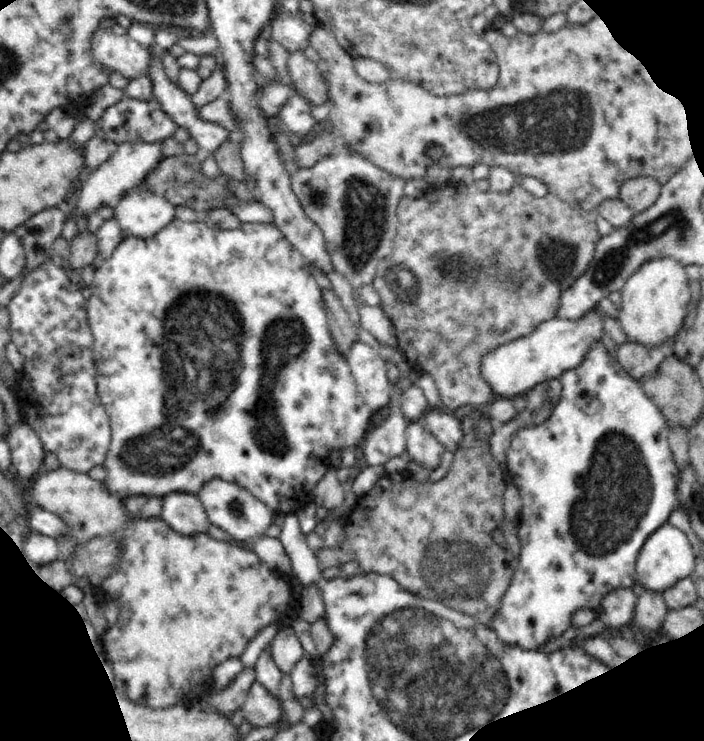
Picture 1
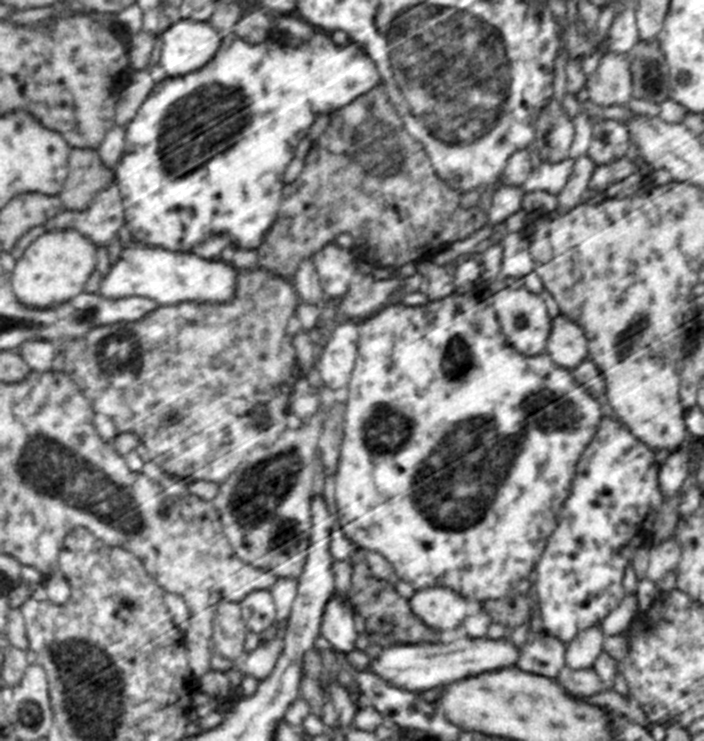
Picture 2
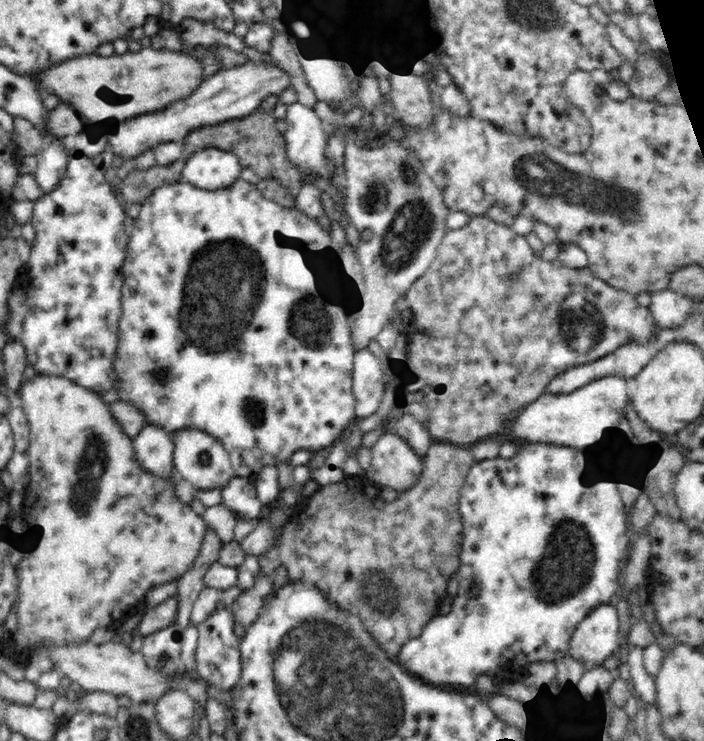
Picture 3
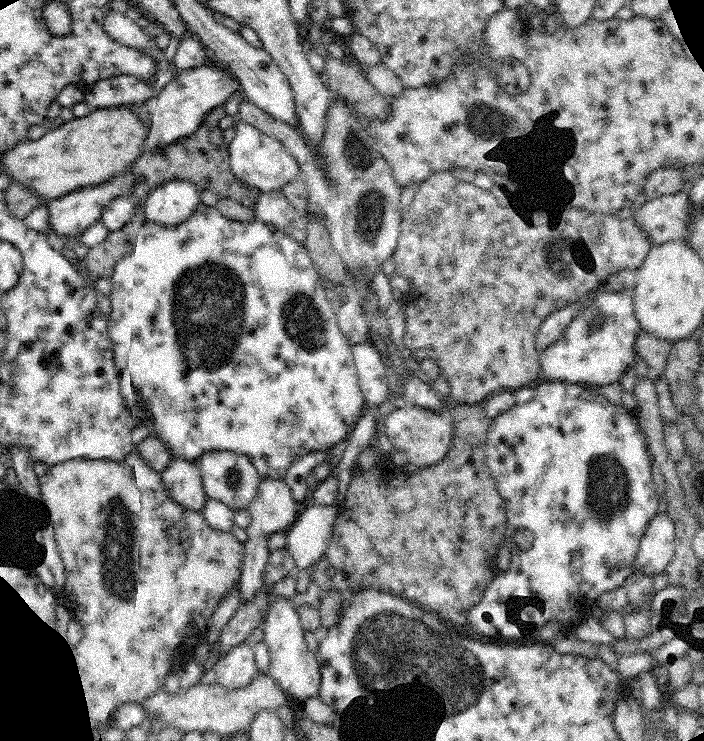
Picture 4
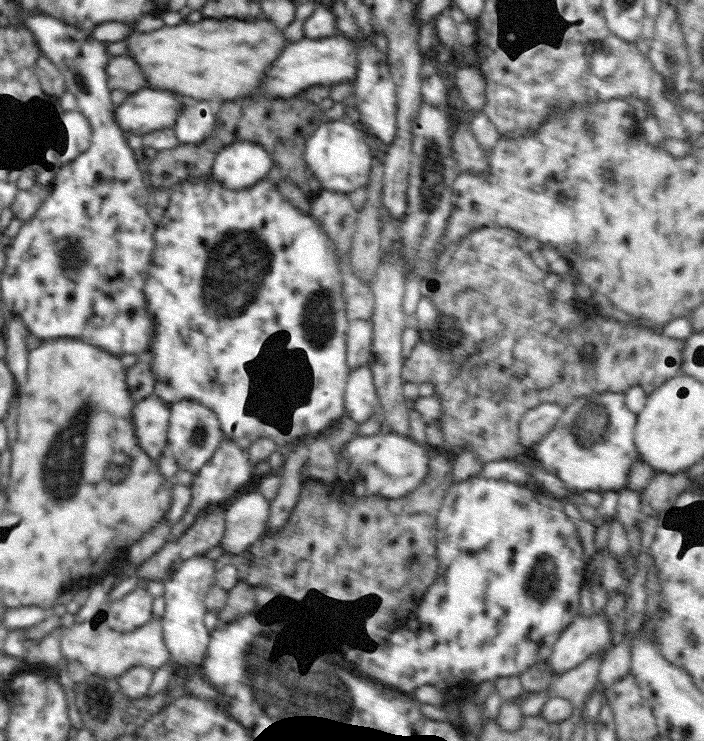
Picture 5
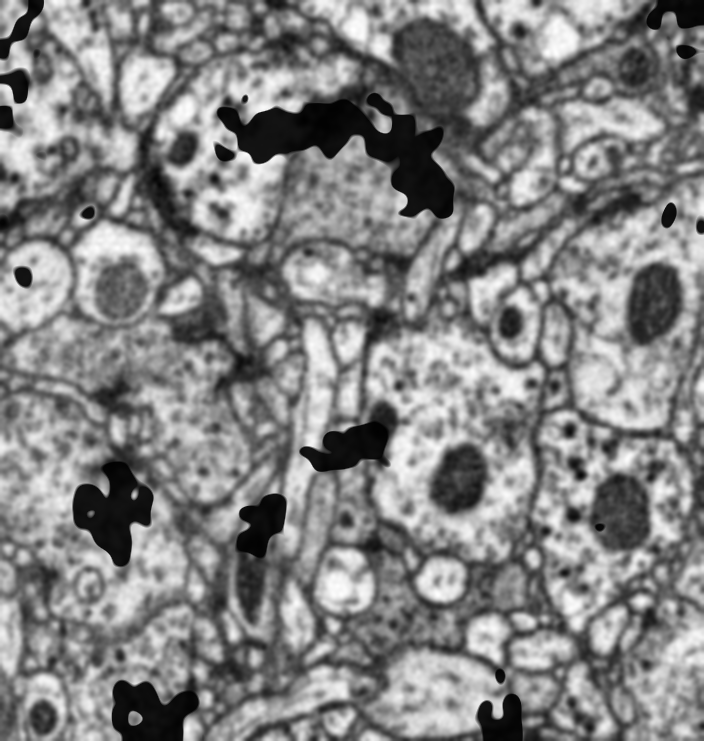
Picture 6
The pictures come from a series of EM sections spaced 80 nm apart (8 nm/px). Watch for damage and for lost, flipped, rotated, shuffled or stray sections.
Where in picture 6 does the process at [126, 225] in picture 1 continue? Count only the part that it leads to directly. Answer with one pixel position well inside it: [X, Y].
[442, 580]

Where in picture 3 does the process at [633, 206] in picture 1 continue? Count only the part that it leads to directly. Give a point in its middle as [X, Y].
[695, 282]

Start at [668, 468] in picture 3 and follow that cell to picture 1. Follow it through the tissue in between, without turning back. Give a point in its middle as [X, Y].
[675, 389]

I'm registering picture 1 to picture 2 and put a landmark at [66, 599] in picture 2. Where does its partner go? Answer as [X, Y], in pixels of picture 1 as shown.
[466, 23]

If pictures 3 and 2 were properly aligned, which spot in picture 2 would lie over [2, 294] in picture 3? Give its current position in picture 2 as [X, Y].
[672, 531]

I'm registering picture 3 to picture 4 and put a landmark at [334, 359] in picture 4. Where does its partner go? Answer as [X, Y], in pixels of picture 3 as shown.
[333, 366]

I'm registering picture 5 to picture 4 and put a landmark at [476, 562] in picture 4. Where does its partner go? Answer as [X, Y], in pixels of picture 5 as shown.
[390, 605]

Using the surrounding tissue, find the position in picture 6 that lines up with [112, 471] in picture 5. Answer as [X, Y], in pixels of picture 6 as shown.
[602, 297]

